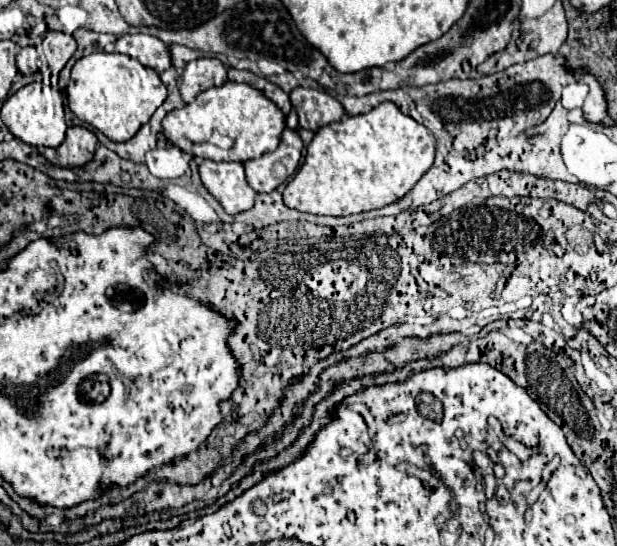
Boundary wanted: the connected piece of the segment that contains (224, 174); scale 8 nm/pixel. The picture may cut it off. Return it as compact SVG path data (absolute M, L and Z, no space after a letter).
M199 160L199 176L227 214L235 216L253 206L257 192L245 182L241 162Z

